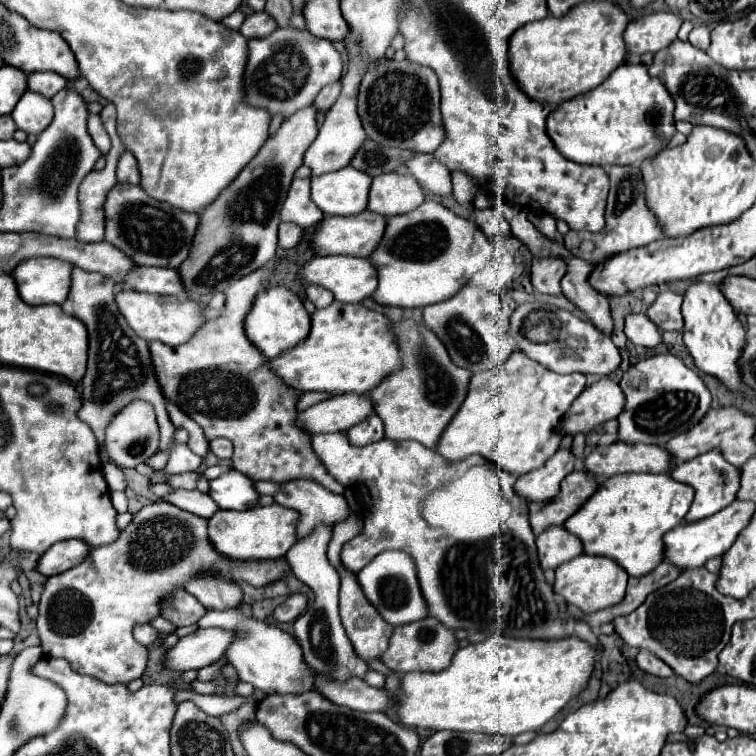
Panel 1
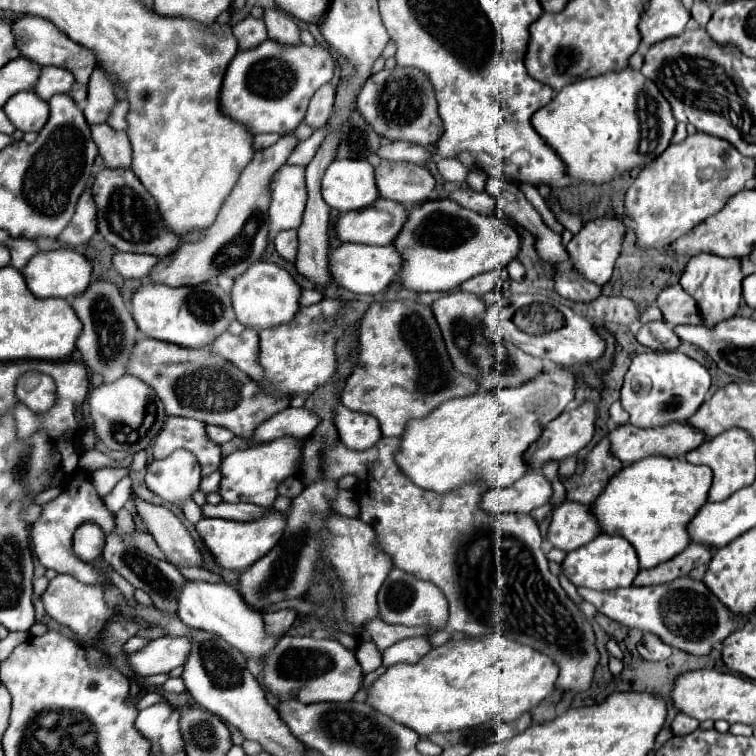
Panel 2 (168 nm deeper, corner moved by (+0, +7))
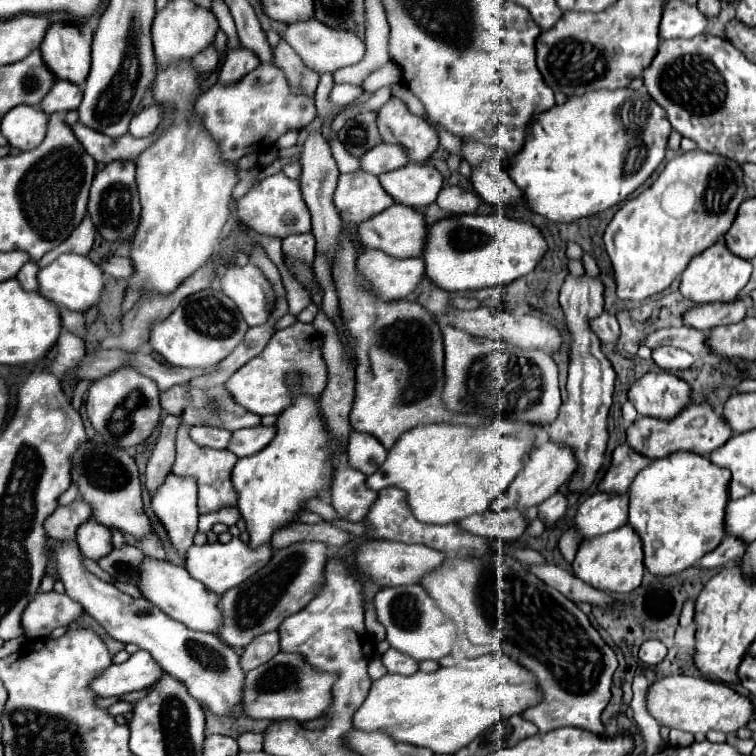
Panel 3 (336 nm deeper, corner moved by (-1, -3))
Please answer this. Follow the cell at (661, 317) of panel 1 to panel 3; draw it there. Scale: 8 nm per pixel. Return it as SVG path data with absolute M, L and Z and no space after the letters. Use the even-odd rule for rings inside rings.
M743 300L733 304L699 304L683 314L683 324L707 332L715 326L729 326L743 320L747 306Z

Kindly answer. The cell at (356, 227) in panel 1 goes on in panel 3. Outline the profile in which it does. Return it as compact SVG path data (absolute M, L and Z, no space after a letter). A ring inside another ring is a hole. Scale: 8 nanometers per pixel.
M393 204L389 210L383 210L381 214L357 224L355 238L363 248L377 248L381 252L389 252L389 256L397 258L409 258L409 256L421 256L421 248L425 242L425 220L419 212L413 208L405 208L403 204Z

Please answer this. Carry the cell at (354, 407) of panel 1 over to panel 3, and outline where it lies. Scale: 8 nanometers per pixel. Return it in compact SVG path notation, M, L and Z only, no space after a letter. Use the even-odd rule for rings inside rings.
M255 426L255 428L243 428L233 432L233 440L229 442L229 450L243 458L261 452L277 434L275 426Z

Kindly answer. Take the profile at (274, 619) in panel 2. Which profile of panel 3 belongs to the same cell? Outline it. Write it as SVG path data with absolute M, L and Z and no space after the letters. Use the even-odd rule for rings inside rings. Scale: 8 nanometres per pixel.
M265 632L245 648L245 654L241 656L241 668L245 672L265 664L269 658L273 658L279 652L279 632Z

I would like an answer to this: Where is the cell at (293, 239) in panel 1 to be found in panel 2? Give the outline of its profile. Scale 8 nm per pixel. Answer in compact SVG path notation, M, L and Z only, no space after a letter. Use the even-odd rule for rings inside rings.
M284 230L280 234L276 234L274 238L274 246L276 246L276 252L288 260L288 262L296 262L296 252L298 252L298 234L296 230Z

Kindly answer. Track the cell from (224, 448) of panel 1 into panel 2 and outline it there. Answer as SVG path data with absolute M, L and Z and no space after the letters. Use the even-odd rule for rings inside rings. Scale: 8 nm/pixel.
M206 426L206 434L216 444L226 444L226 442L230 442L234 438L234 434L228 428L222 428L222 426Z

